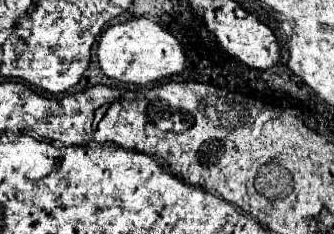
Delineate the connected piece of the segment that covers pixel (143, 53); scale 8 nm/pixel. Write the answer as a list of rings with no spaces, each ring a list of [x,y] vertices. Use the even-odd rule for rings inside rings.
[[[133,18],[123,24],[109,26],[99,40],[99,66],[109,78],[119,82],[149,84],[187,68],[187,54],[183,44],[149,18]]]

